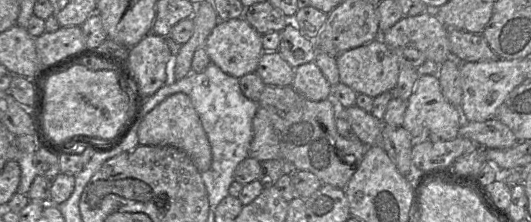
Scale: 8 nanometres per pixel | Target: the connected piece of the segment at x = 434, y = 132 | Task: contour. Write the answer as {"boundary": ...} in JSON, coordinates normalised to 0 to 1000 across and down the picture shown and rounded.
{"boundary":[[[793,338],[766,450],[757,572],[770,595],[782,640],[802,631],[851,631],[863,613],[872,527],[866,477],[849,473],[834,432],[825,338]]]}

